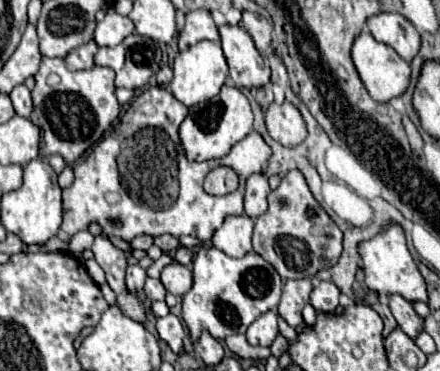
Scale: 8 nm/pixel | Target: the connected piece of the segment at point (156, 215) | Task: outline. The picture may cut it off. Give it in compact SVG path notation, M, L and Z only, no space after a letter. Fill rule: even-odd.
M162 86L148 88L134 98L128 112L114 126L114 132L106 134L90 150L84 162L72 166L76 180L70 188L62 190L64 222L58 238L68 242L76 232L86 230L90 222L98 222L104 228L102 236L112 234L126 242L142 234L172 234L176 238L188 234L206 242L222 226L226 216L244 214L244 182L250 174L264 172L270 158L270 146L252 130L222 160L194 164L186 160L186 156L180 156L178 162L178 126L186 118L186 112L188 108ZM114 156L118 164L118 182L114 180ZM216 166L228 166L238 172L240 186L236 192L226 196L210 196L204 192L202 180ZM108 194L120 194L120 202L110 204ZM114 220L118 220L120 226L114 224Z

